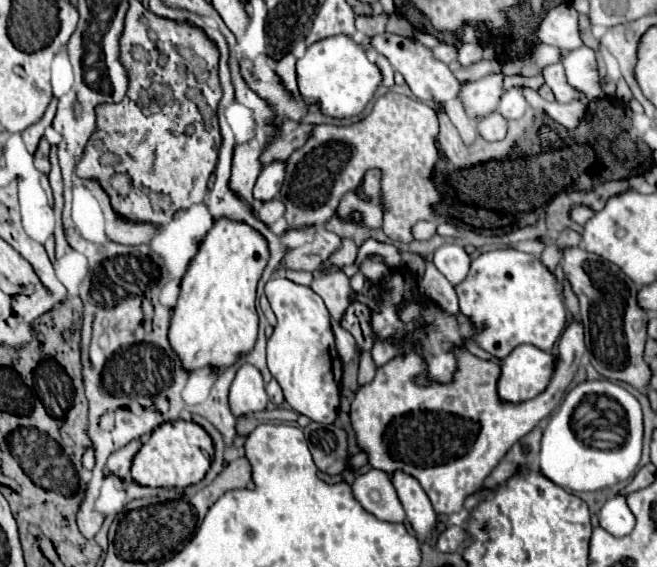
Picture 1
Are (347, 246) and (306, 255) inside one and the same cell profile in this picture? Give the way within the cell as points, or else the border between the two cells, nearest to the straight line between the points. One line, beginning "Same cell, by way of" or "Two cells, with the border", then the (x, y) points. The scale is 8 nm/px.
Two cells, with the border (321, 270), (321, 266), (325, 262), (328, 262), (329, 258), (332, 257), (334, 253), (337, 253), (337, 250), (341, 249), (342, 239)

